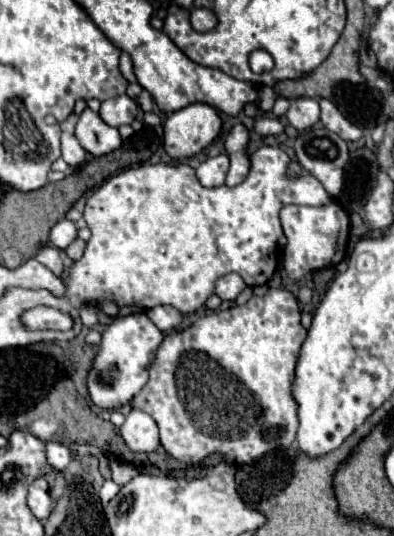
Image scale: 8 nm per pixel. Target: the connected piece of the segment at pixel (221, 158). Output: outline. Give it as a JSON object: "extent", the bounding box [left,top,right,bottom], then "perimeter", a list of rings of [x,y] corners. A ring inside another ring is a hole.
{"extent":[197,154,229,186],"perimeter":[[[219,154],[201,162],[201,166],[197,168],[197,178],[203,186],[221,186],[225,182],[227,170],[229,170],[229,156]]]}

